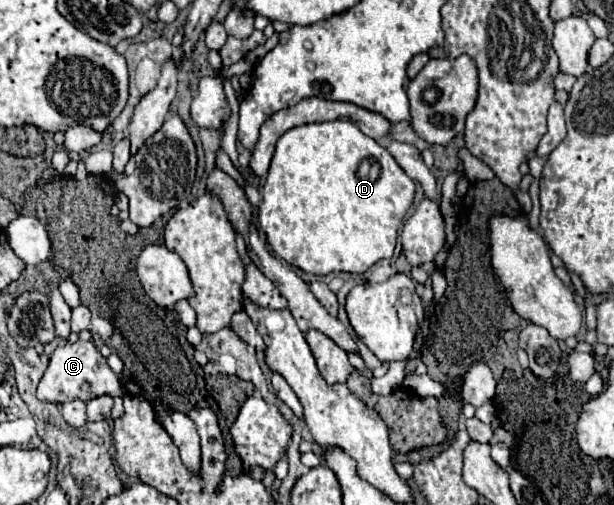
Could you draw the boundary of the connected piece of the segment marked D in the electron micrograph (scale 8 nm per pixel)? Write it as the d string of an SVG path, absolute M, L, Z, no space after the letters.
M346 120L304 124L280 136L276 152L262 186L258 222L272 252L298 266L306 274L326 276L330 272L362 274L382 258L392 258L398 228L414 200L414 182L404 174L386 148L364 136L356 124Z

